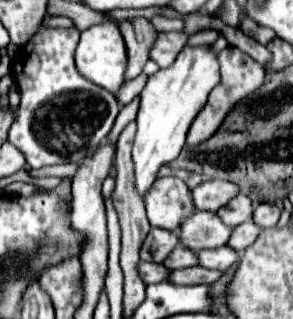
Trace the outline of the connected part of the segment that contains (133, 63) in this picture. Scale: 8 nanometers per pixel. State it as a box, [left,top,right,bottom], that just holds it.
[118,19,156,81]

